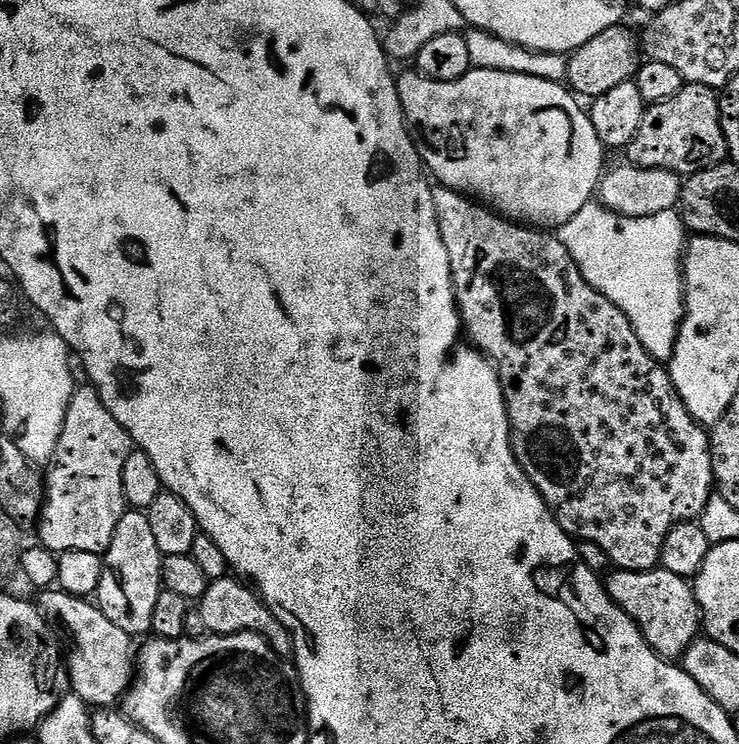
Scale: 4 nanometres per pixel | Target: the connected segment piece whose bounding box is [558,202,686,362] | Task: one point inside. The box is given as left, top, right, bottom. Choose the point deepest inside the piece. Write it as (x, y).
(636, 262)

